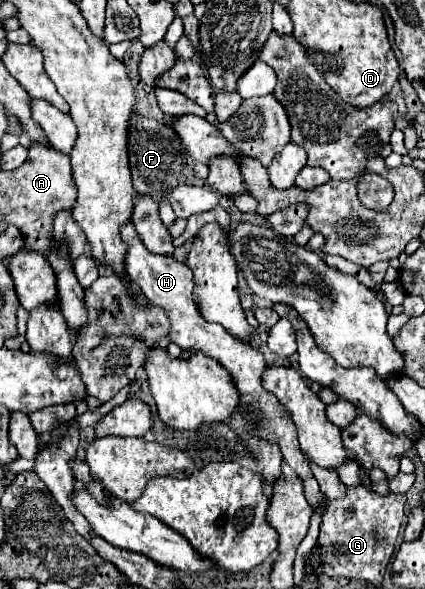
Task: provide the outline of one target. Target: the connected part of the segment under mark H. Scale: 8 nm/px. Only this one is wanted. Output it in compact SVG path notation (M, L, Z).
M125 224L125 228L121 228L121 236L127 244L127 254L125 254L125 280L129 280L141 294L145 294L147 302L153 306L159 306L165 310L165 314L169 316L171 322L171 330L169 330L169 340L175 342L181 350L191 350L191 352L203 352L211 358L215 358L219 364L223 364L227 368L227 372L233 376L237 390L241 392L241 404L249 404L257 410L263 412L263 420L261 420L261 436L277 442L283 454L283 460L301 476L303 486L305 486L305 496L307 502L311 506L315 506L317 502L323 500L323 494L319 490L319 484L297 444L297 430L289 418L289 414L285 412L285 408L277 402L277 398L273 398L269 392L263 390L261 386L261 374L267 368L267 362L263 358L263 354L253 348L247 342L241 342L237 338L233 338L221 324L209 324L203 320L203 316L199 314L195 302L193 302L193 274L191 268L185 262L175 260L173 256L153 256L153 252L149 252L145 248L145 244L141 244L141 238L137 236L133 224Z

